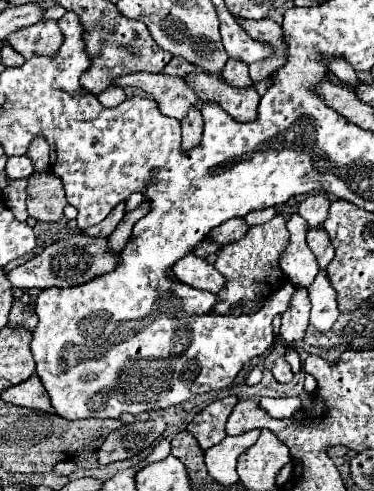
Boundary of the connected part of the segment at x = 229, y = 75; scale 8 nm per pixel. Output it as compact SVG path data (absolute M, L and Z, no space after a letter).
M229 57L229 61L225 63L225 69L221 71L223 79L233 83L233 85L253 85L249 83L249 75L247 75L247 63L243 63L237 57Z

